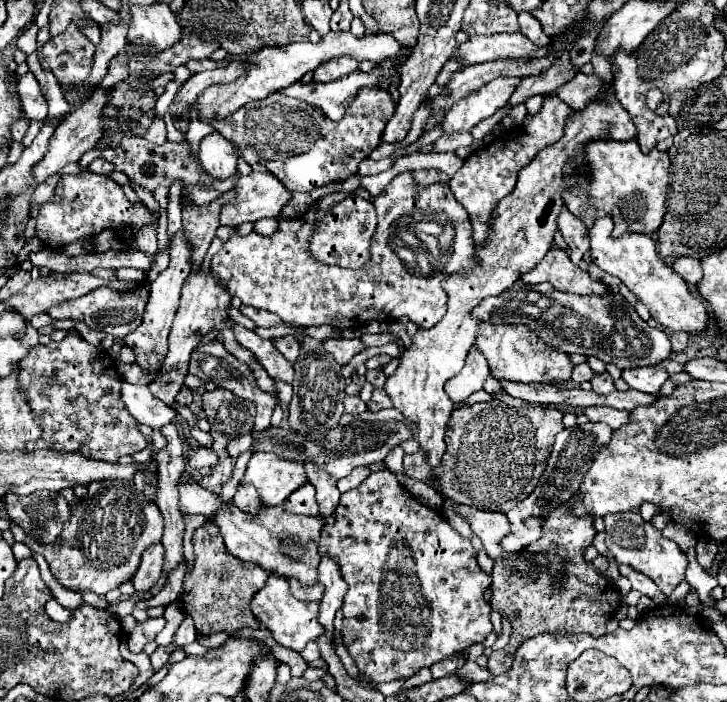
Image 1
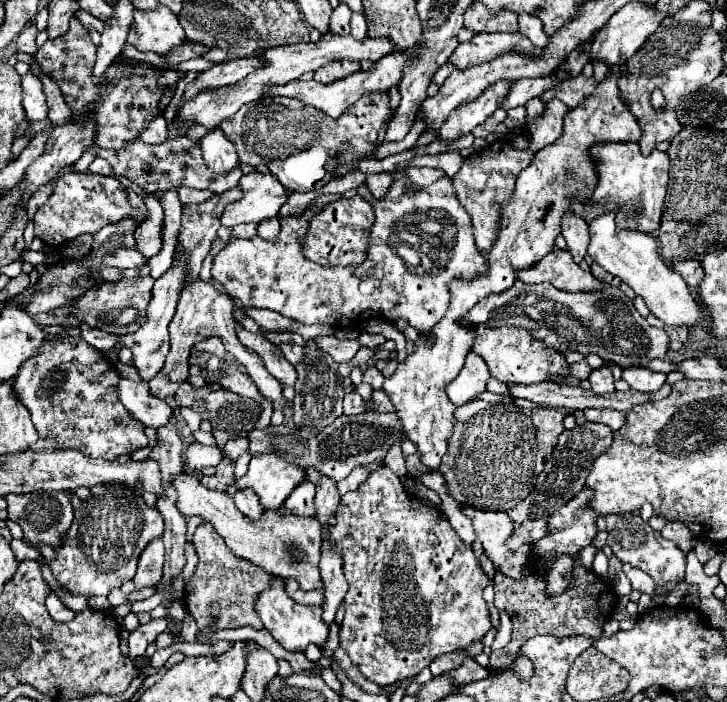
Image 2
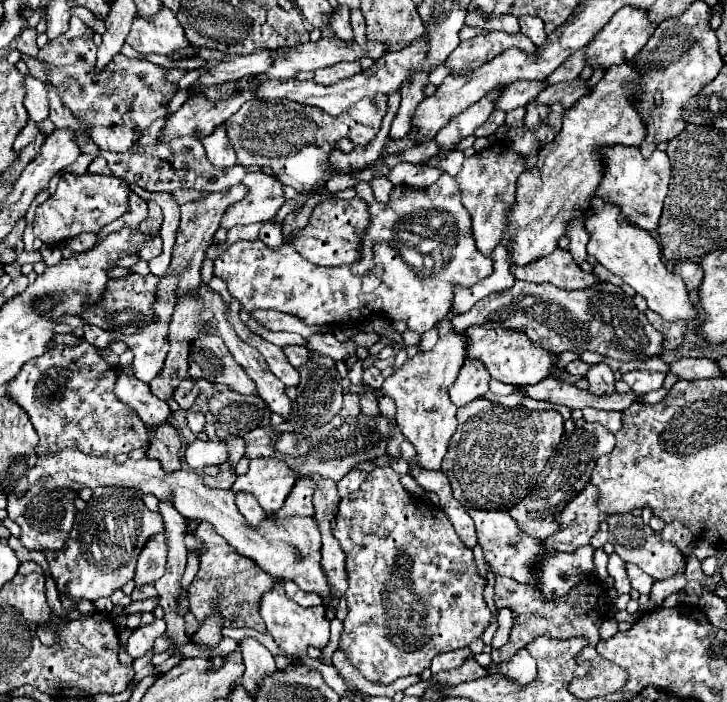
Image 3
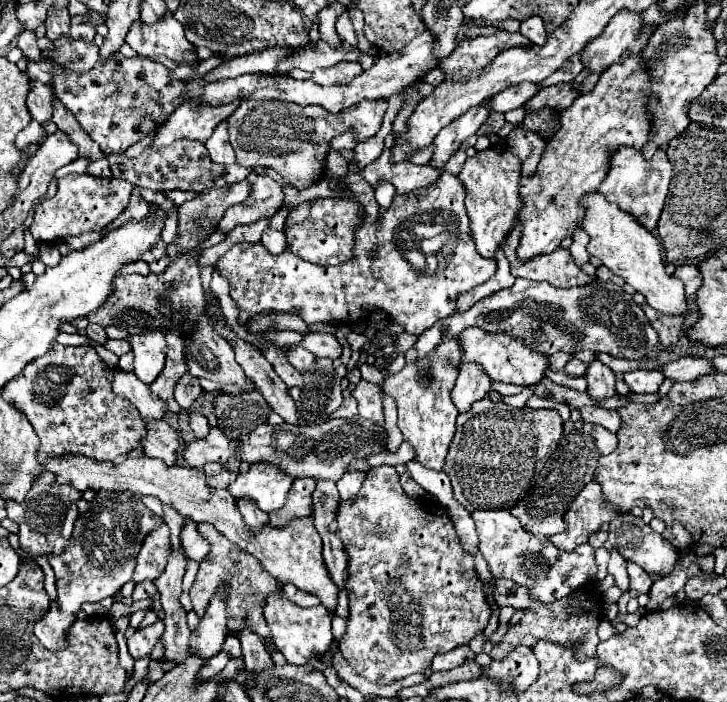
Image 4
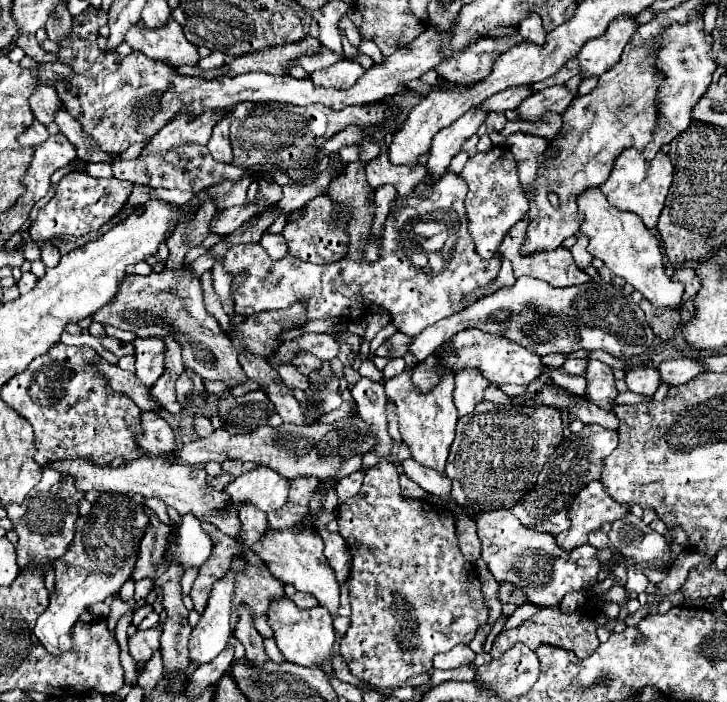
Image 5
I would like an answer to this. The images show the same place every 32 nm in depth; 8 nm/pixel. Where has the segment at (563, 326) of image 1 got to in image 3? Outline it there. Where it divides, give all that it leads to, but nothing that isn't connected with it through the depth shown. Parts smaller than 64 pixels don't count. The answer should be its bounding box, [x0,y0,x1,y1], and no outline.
[452,280,664,362]

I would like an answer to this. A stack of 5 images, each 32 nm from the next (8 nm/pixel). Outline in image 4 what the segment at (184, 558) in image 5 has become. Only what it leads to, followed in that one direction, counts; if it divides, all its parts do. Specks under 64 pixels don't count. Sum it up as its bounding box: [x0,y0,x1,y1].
[184,520,208,562]

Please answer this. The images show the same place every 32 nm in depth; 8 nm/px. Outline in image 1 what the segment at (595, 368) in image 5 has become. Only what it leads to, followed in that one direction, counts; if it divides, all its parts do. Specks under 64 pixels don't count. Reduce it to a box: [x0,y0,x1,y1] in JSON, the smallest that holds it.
[590,372,614,396]

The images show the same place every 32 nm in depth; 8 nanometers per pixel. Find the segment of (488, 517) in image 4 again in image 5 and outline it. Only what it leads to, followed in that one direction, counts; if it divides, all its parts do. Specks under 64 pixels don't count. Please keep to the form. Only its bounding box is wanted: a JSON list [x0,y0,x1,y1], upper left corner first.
[476,510,600,606]

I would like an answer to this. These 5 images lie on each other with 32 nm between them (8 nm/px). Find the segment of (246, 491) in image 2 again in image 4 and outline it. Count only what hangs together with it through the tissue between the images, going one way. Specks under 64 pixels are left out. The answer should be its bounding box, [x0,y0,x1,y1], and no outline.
[236,498,268,532]

